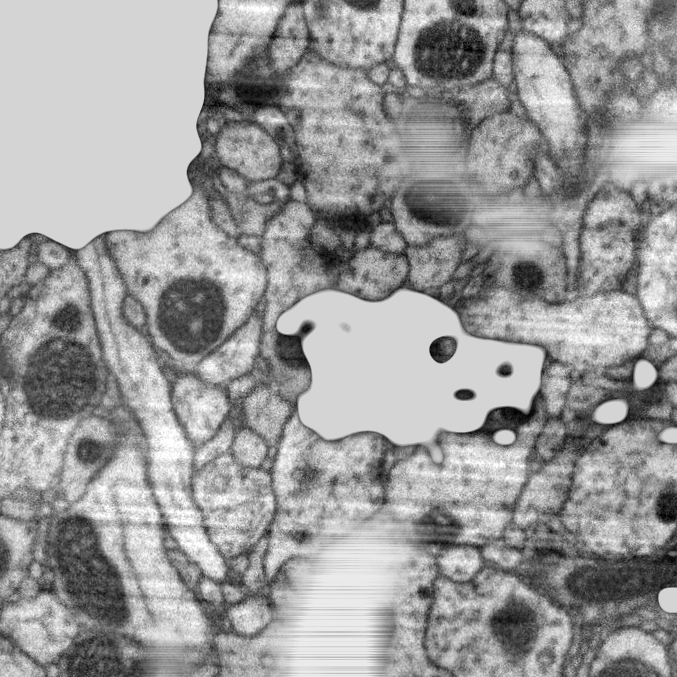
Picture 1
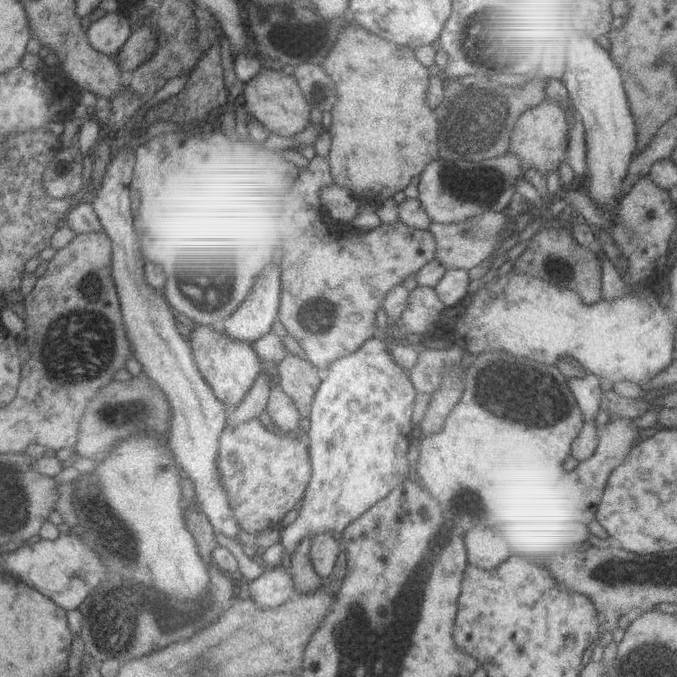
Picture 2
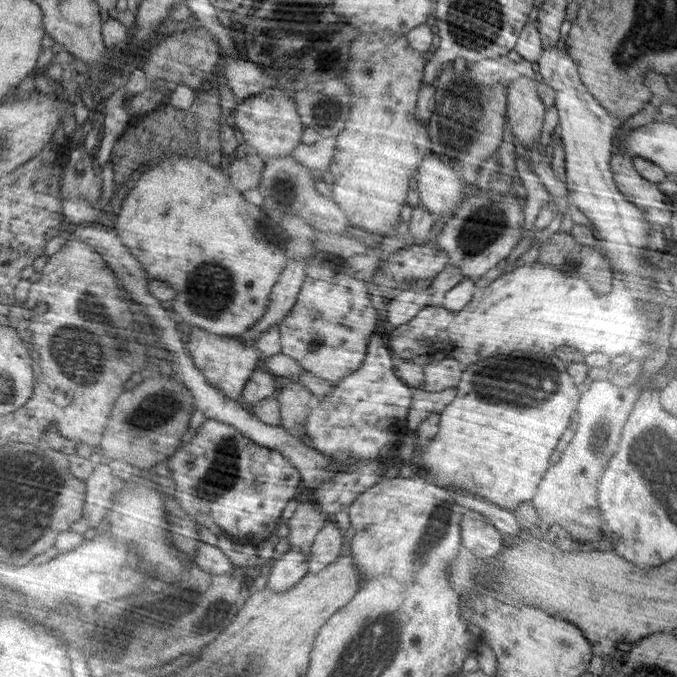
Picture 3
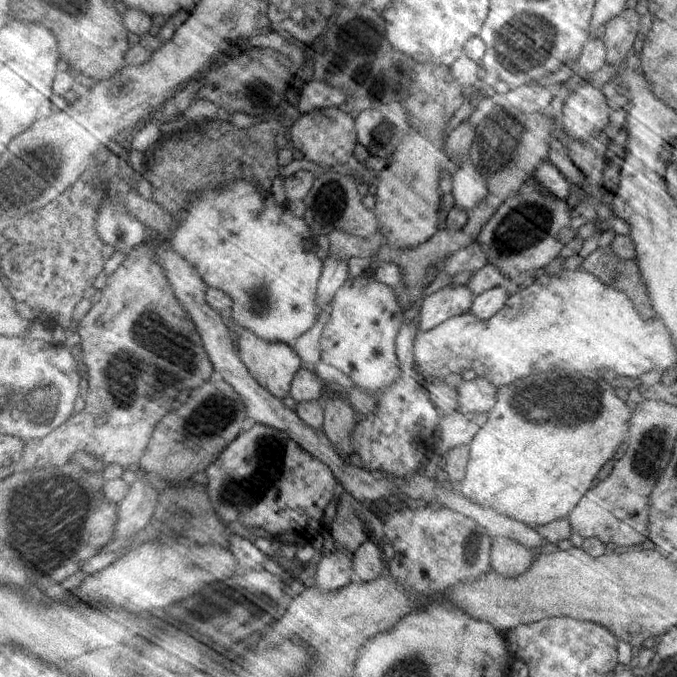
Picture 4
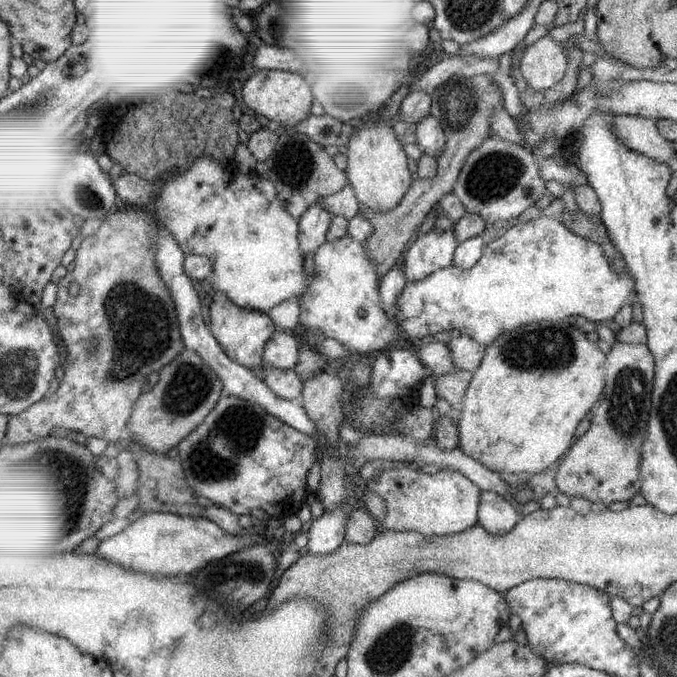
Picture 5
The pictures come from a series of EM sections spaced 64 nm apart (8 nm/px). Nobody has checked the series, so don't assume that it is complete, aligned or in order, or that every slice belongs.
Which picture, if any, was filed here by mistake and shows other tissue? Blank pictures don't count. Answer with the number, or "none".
none

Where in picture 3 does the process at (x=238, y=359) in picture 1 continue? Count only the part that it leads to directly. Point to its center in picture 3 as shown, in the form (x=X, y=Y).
(x=283, y=295)

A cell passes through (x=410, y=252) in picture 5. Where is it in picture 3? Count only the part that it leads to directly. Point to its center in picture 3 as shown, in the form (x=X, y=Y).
(x=403, y=307)

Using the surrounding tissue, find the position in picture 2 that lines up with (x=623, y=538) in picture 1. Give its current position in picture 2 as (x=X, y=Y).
(x=653, y=536)

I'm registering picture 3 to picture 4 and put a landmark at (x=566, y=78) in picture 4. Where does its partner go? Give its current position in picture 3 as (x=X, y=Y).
(x=507, y=58)

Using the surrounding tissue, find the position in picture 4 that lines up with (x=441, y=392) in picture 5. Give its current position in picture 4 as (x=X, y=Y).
(x=451, y=434)

